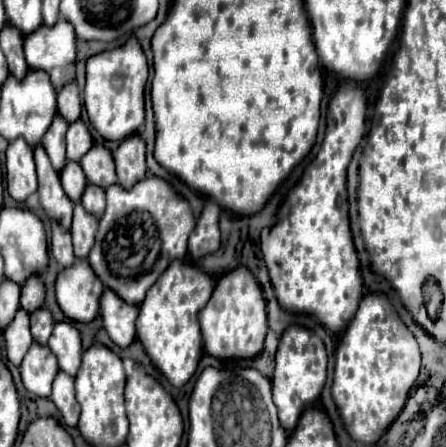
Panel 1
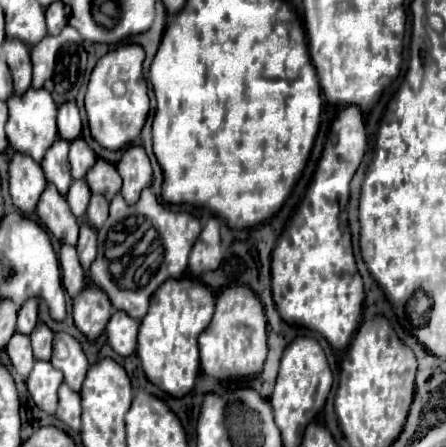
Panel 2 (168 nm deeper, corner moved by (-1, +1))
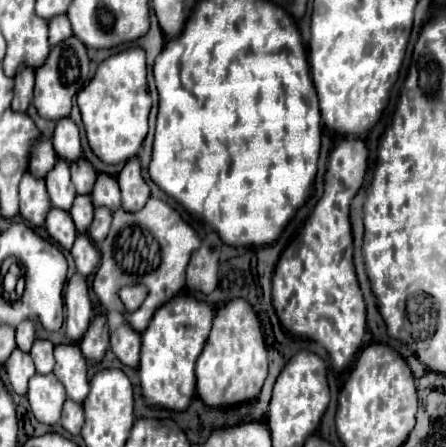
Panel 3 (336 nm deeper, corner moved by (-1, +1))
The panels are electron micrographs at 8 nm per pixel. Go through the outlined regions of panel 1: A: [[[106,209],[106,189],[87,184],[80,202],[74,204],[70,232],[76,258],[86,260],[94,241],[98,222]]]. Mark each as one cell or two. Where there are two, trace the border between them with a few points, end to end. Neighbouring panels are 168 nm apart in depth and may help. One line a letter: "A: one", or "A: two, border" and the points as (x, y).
A: two, border (80, 201), (80, 204), (87, 211), (99, 219)

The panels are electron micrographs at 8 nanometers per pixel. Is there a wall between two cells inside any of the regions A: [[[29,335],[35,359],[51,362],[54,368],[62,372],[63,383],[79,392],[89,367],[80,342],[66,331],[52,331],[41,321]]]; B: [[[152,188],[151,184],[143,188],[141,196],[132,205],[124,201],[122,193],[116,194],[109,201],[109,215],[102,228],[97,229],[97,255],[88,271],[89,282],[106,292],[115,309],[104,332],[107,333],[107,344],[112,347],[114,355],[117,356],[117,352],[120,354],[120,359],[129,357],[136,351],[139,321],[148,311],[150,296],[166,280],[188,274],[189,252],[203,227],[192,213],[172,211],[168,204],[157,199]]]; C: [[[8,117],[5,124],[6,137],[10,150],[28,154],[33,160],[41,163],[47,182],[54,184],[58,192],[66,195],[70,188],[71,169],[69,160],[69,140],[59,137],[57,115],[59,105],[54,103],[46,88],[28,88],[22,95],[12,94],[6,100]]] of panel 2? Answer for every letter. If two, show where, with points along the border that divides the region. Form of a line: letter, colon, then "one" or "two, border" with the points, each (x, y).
A: two, border (54, 332), (52, 334), (49, 360)
B: two, border (115, 309), (121, 308), (138, 321)
C: two, border (58, 137), (46, 149), (41, 162)

